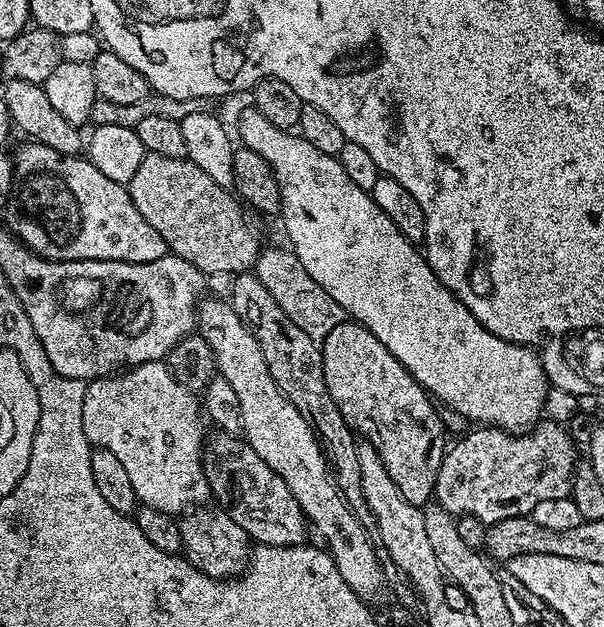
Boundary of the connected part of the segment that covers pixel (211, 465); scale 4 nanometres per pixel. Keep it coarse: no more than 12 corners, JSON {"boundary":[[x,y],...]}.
{"boundary":[[215,433],[206,479],[255,543],[301,546],[288,484],[241,437]]}

